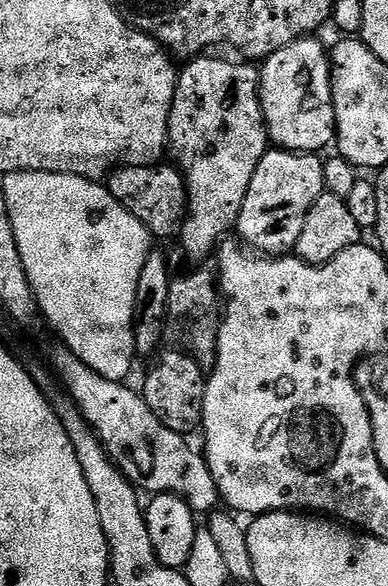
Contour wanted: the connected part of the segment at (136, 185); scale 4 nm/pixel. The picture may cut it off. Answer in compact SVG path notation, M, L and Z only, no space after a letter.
M168 162L150 168L115 168L106 177L106 187L108 193L118 198L118 202L122 202L122 206L126 206L126 210L130 210L130 214L134 214L134 218L138 218L138 222L142 222L142 226L146 226L146 230L157 241L164 240L167 236L175 237L188 214L188 187L184 175L179 168Z

